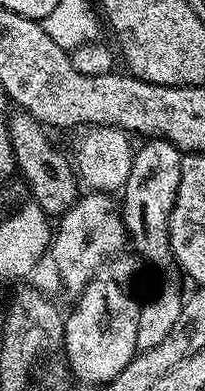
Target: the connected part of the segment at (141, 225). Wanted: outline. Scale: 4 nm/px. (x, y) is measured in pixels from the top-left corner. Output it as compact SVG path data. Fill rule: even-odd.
M151 139L143 146L134 150L135 158L129 171L129 179L121 190L121 212L123 214L123 226L127 228L127 235L134 252L144 262L151 265L171 265L171 243L169 241L169 215L173 211L173 203L177 199L177 187L181 183L181 163L184 154L180 153L173 143L162 139Z

